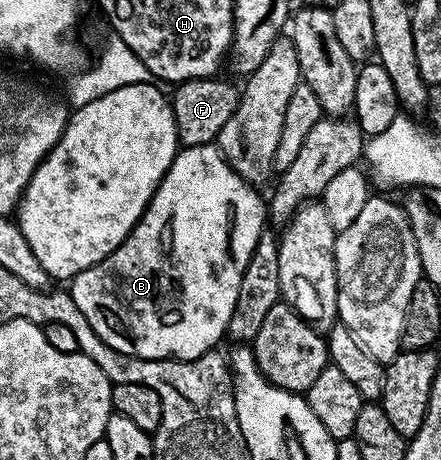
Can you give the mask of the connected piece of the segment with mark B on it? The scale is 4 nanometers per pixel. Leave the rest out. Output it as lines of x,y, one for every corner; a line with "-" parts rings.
211,143
198,145
197,147
185,147
177,150
176,156
172,158
172,163
168,167
168,172
164,175
164,180
156,187
152,200
148,203
148,208
144,215
136,222
132,232
96,267
86,269
78,273
76,278
71,280
70,294
72,300
78,305
82,317
90,321
94,333
110,349
118,349
118,353
136,355
139,359
197,359
205,355
207,351
213,350
217,346
216,342
225,338
230,313
234,313
234,301
238,301
238,285
242,285
242,273
246,273
246,265
250,261
250,253
254,253
254,245
258,245
258,237
266,229
266,203
260,200
260,195
253,184
248,183
224,160
219,146

